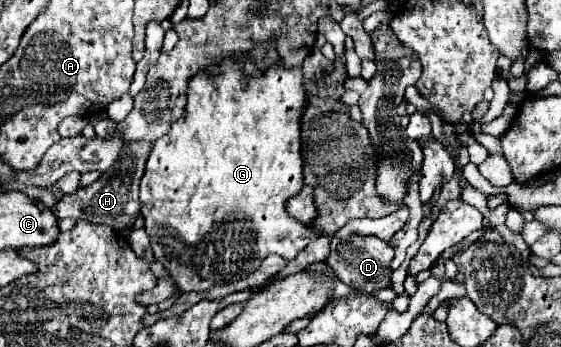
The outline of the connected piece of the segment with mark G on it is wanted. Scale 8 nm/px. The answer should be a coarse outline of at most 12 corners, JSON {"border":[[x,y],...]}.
{"border":[[301,67],[197,73],[141,179],[151,243],[239,215],[295,259]]}

